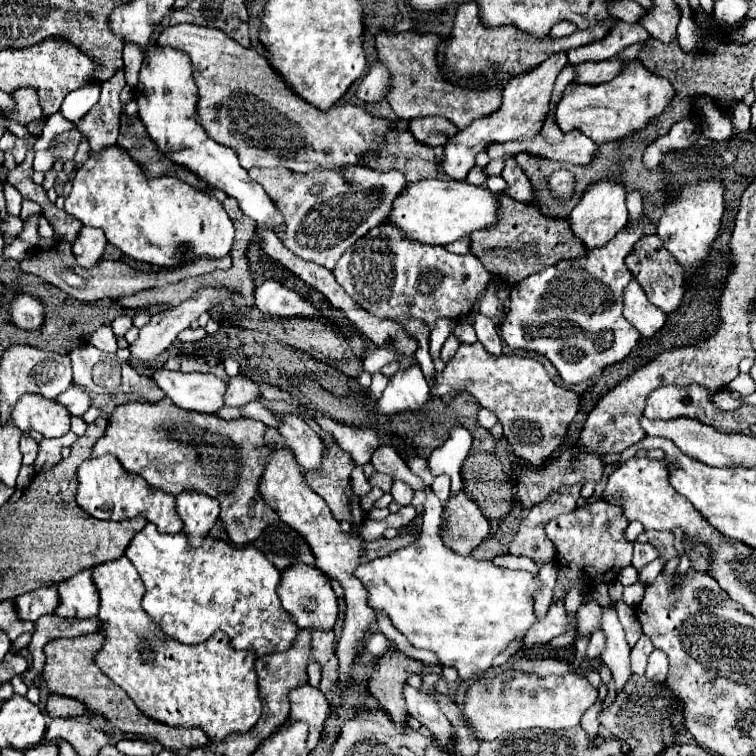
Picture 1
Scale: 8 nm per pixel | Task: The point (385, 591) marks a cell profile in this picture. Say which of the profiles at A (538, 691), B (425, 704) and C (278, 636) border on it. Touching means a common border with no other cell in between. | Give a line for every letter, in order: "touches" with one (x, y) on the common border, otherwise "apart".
A: touches (475, 676)
B: apart
C: apart

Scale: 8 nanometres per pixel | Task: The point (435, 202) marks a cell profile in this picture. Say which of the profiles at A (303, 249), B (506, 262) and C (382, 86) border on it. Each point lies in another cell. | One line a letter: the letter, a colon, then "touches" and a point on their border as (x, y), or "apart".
A: touches (394, 199)
B: touches (496, 219)
C: apart

